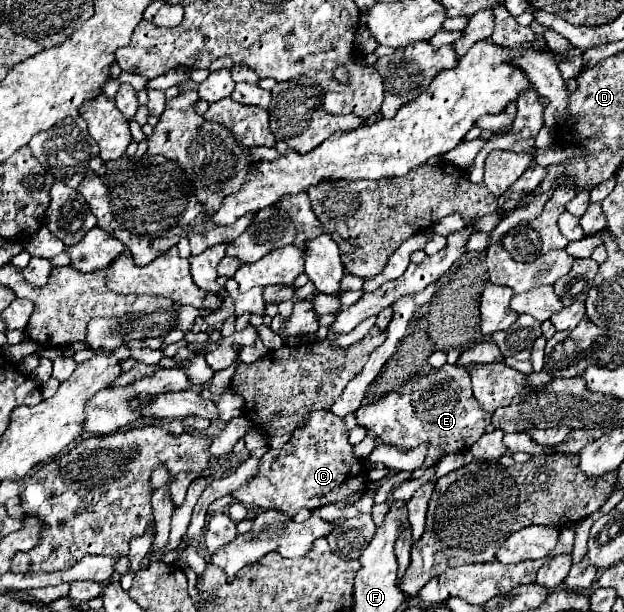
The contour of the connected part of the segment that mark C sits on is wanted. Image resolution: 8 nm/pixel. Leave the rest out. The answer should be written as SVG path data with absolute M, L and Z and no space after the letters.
M317 410L305 416L305 428L295 434L291 450L269 450L263 456L259 474L247 486L241 486L231 496L243 506L259 506L263 510L279 510L295 516L301 508L315 510L331 502L355 502L365 492L365 468L353 456L353 446L347 442L343 420L329 410Z

